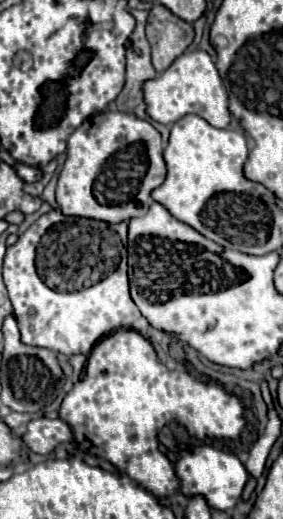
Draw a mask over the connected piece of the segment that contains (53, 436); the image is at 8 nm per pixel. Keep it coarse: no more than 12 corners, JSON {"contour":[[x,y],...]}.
{"contour":[[60,418],[28,422],[22,440],[36,454],[72,442]]}

